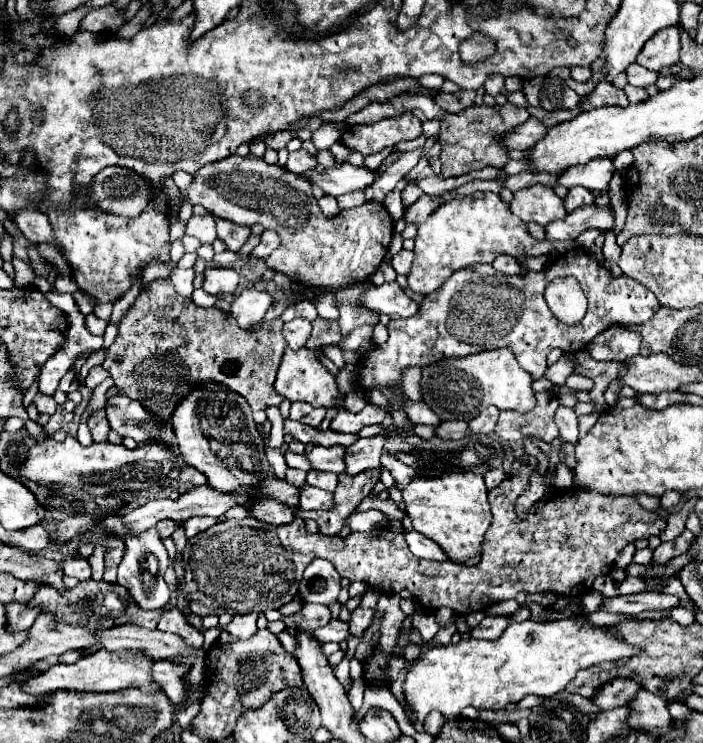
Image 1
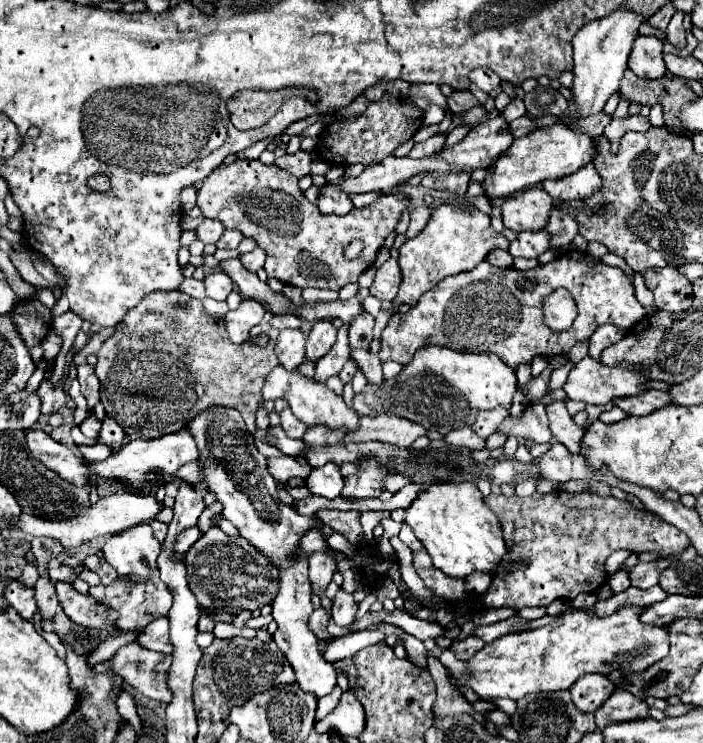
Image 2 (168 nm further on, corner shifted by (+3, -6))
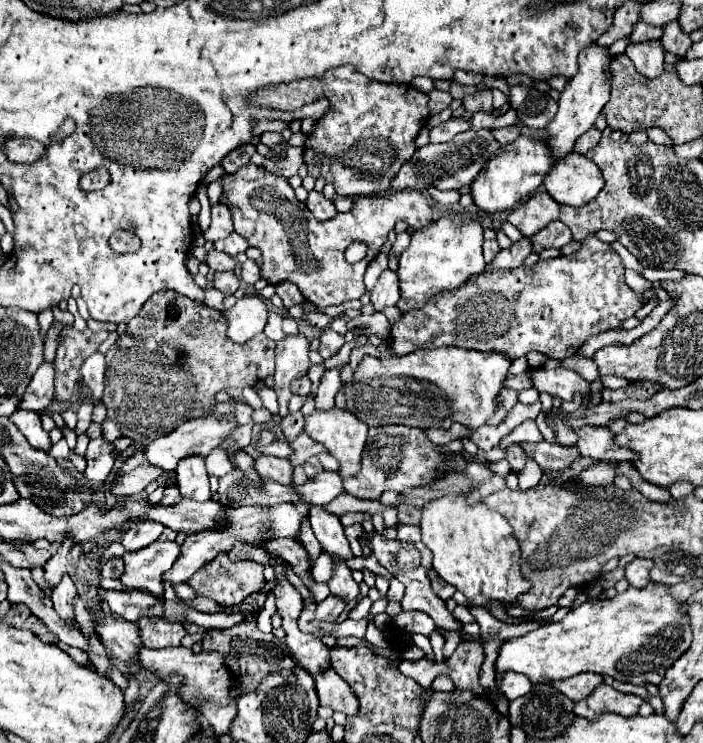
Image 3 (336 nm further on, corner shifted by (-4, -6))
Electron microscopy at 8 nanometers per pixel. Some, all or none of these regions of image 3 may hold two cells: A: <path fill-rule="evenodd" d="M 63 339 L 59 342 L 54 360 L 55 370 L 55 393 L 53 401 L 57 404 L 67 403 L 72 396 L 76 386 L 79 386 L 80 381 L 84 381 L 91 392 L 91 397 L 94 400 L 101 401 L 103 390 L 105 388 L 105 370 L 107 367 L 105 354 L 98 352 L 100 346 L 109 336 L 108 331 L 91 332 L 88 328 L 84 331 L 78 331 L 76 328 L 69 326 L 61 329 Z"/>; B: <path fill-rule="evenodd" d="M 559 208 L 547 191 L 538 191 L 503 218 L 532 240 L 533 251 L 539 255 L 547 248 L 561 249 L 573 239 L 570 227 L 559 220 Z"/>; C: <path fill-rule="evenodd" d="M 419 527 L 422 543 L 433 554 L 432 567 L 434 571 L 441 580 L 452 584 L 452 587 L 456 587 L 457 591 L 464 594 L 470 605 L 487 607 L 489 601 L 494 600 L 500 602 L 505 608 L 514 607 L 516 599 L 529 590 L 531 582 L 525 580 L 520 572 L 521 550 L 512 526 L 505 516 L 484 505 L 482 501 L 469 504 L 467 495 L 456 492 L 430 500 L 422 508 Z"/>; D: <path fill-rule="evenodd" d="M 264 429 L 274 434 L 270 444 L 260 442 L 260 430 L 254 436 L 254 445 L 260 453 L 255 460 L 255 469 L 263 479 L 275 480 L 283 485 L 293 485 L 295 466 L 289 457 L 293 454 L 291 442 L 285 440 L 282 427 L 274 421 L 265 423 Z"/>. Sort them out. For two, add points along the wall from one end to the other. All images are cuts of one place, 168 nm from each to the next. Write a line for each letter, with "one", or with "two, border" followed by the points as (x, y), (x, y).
A: two, border (96, 351), (79, 367), (81, 380)
B: two, border (558, 220), (552, 220), (542, 227), (531, 239)
C: one
D: two, border (260, 454), (274, 455), (288, 458)

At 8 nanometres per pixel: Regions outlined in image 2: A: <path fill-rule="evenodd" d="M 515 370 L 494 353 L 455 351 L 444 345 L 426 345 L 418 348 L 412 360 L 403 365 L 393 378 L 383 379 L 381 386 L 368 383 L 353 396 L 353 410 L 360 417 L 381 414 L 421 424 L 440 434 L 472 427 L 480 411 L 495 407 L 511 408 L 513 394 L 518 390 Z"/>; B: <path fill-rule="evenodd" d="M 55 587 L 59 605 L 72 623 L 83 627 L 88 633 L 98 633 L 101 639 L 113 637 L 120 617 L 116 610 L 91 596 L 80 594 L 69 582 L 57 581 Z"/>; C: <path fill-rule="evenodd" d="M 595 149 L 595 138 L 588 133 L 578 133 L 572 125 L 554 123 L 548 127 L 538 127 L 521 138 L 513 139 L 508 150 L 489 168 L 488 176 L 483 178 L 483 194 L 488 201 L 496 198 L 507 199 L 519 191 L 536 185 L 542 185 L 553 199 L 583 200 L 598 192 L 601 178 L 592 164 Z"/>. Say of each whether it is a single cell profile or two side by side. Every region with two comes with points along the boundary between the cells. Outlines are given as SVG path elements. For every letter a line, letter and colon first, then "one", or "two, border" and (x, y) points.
A: one
B: one
C: two, border (591, 163), (589, 161), (585, 165), (560, 177), (547, 178), (542, 184)

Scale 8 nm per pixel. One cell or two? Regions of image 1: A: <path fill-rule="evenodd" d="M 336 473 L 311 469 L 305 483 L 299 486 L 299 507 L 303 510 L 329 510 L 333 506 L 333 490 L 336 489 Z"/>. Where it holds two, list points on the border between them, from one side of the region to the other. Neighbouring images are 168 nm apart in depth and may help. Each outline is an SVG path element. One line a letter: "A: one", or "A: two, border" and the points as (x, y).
A: two, border (304, 483), (309, 483), (332, 492)

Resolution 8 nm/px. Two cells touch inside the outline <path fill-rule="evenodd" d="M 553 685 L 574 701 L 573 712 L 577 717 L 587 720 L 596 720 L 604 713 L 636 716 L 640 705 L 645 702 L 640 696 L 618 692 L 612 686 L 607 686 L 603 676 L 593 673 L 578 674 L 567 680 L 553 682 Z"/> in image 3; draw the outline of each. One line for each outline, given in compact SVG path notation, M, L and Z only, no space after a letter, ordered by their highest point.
M583 673L572 676L572 678L568 678L567 680L553 682L553 685L559 692L562 692L562 694L568 696L570 700L576 703L586 700L603 683L603 676L593 673Z
M603 683L586 700L576 702L573 712L577 714L577 717L586 718L587 720L596 720L604 713L632 717L638 715L640 705L643 702L645 700L640 696L618 692L612 686Z

